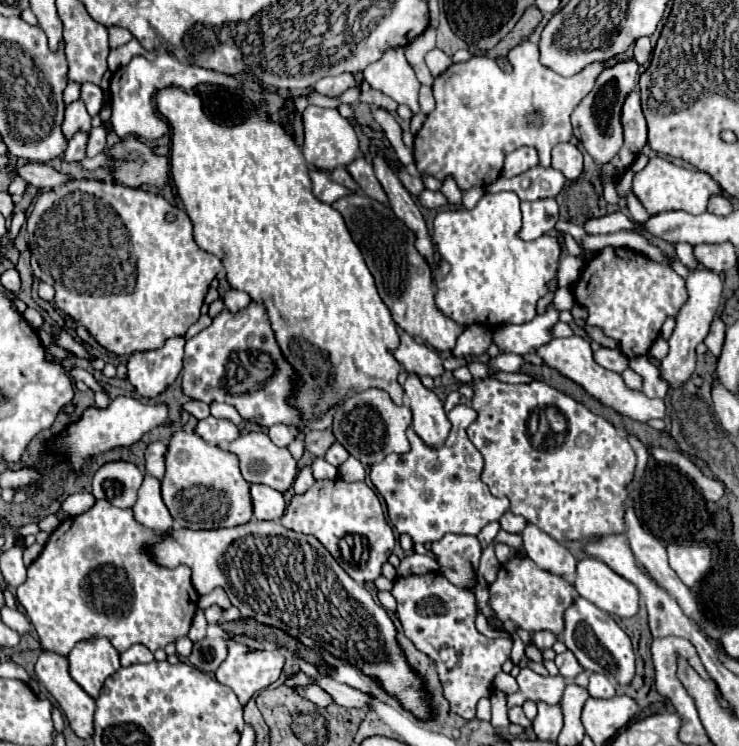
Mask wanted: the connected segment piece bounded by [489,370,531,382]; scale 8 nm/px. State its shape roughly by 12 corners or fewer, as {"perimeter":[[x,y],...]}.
{"perimeter":[[489,372],[505,382],[531,382],[531,376],[515,372]]}

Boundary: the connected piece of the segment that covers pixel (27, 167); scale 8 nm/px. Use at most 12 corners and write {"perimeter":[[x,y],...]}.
{"perimeter":[[21,164],[21,178],[37,188],[57,188],[69,174],[43,164]]}

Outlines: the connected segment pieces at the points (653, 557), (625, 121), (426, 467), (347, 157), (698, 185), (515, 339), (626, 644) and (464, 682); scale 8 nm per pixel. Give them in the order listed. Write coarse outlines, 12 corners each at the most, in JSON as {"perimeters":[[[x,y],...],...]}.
{"perimeters":[[[631,506],[625,534],[651,578],[697,612],[689,588],[671,570],[665,544],[647,532]],[[637,90],[621,108],[625,142],[599,168],[601,182],[617,182],[647,144]],[[469,406],[443,448],[411,450],[369,472],[397,532],[419,544],[475,536],[509,500],[481,482]],[[337,110],[303,112],[305,160],[319,170],[353,162],[359,140]],[[655,156],[633,192],[649,214],[703,214],[719,184]],[[547,308],[527,324],[493,332],[503,352],[527,354],[551,340],[559,314]],[[581,596],[563,642],[585,670],[623,686],[635,678],[629,636]],[[441,572],[395,578],[405,636],[451,710],[475,718],[513,642],[475,630],[473,592]]]}

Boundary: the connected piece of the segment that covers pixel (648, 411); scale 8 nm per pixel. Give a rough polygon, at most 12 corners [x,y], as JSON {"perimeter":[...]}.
{"perimeter":[[581,336],[553,338],[535,354],[615,412],[647,422],[665,402],[627,390],[593,360]]}

